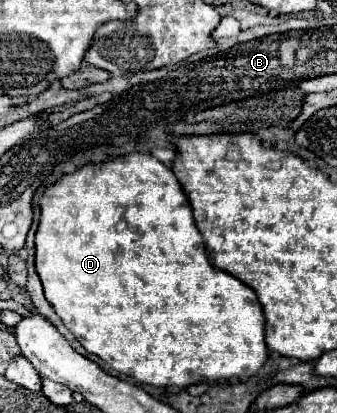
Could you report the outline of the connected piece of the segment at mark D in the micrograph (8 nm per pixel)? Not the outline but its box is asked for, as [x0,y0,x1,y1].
[35,153,269,389]

